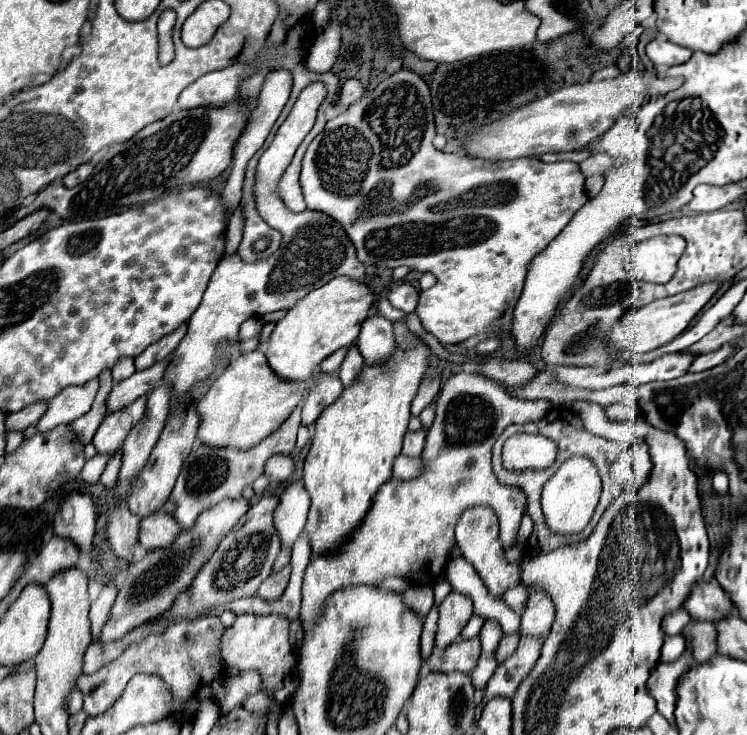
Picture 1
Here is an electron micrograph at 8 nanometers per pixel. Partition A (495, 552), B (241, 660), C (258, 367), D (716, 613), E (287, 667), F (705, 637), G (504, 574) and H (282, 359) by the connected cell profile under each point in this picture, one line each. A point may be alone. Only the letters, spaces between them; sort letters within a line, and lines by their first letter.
A G
B E
C
D
F
H

